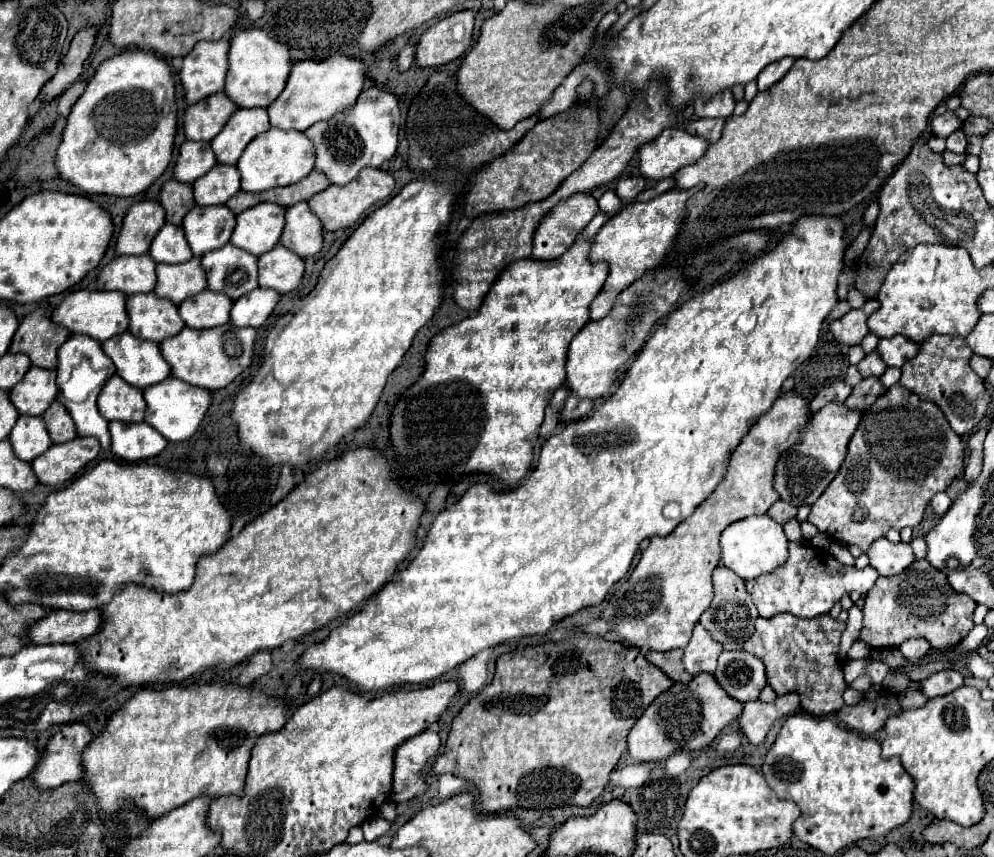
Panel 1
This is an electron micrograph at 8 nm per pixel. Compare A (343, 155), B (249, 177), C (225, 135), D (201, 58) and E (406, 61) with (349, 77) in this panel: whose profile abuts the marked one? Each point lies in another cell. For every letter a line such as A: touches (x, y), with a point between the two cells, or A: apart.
A: touches (337, 112)
B: touches (286, 130)
C: touches (268, 117)
D: apart
E: apart

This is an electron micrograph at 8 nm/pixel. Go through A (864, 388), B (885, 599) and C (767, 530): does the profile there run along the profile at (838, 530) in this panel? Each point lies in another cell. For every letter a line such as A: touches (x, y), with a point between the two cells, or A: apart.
A: touches (875, 399)
B: apart
C: apart

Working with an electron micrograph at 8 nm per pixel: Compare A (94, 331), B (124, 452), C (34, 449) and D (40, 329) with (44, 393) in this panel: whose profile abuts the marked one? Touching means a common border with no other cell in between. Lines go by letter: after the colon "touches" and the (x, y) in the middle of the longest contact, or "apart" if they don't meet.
A: apart
B: apart
C: touches (30, 415)
D: touches (43, 368)

